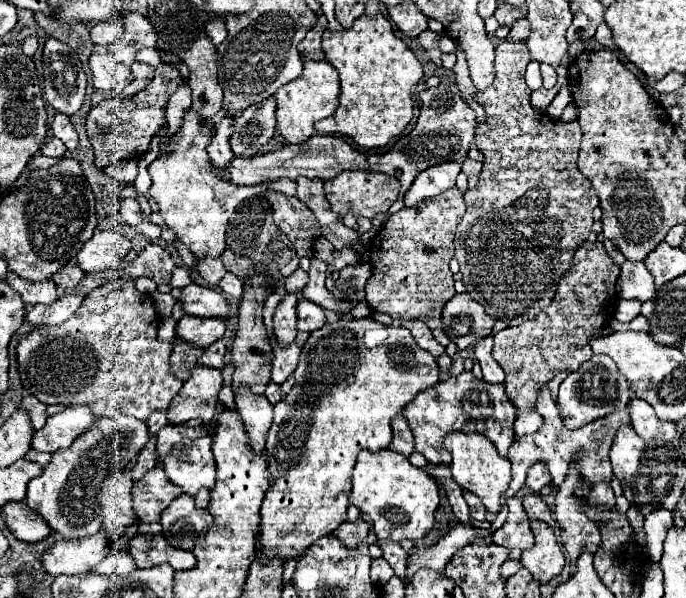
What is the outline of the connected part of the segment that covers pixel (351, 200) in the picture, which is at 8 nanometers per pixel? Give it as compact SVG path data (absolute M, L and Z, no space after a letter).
M346 170L340 172L336 178L324 182L326 198L332 206L332 210L338 216L354 214L354 216L366 216L374 218L378 212L388 212L388 208L394 204L400 192L400 180L382 174L382 172L370 172L370 170Z

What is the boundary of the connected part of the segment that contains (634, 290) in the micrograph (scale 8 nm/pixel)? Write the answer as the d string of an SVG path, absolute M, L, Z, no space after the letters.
M626 260L618 278L618 290L620 290L620 298L626 300L638 300L638 302L646 302L654 296L654 278L652 274L646 270L646 266L642 262L632 262Z

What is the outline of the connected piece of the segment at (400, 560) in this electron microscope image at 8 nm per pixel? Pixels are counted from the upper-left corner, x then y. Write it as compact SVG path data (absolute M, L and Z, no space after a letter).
M376 538L374 542L382 548L382 556L384 556L386 562L392 566L394 574L402 578L402 576L404 576L404 560L408 560L408 554L402 550L402 546L400 546L398 542L380 540L380 538Z

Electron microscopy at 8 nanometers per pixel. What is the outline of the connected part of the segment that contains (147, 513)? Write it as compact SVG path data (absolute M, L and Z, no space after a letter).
M162 462L148 470L132 486L132 502L140 522L158 522L164 508L182 494L182 488L172 484L164 472Z

